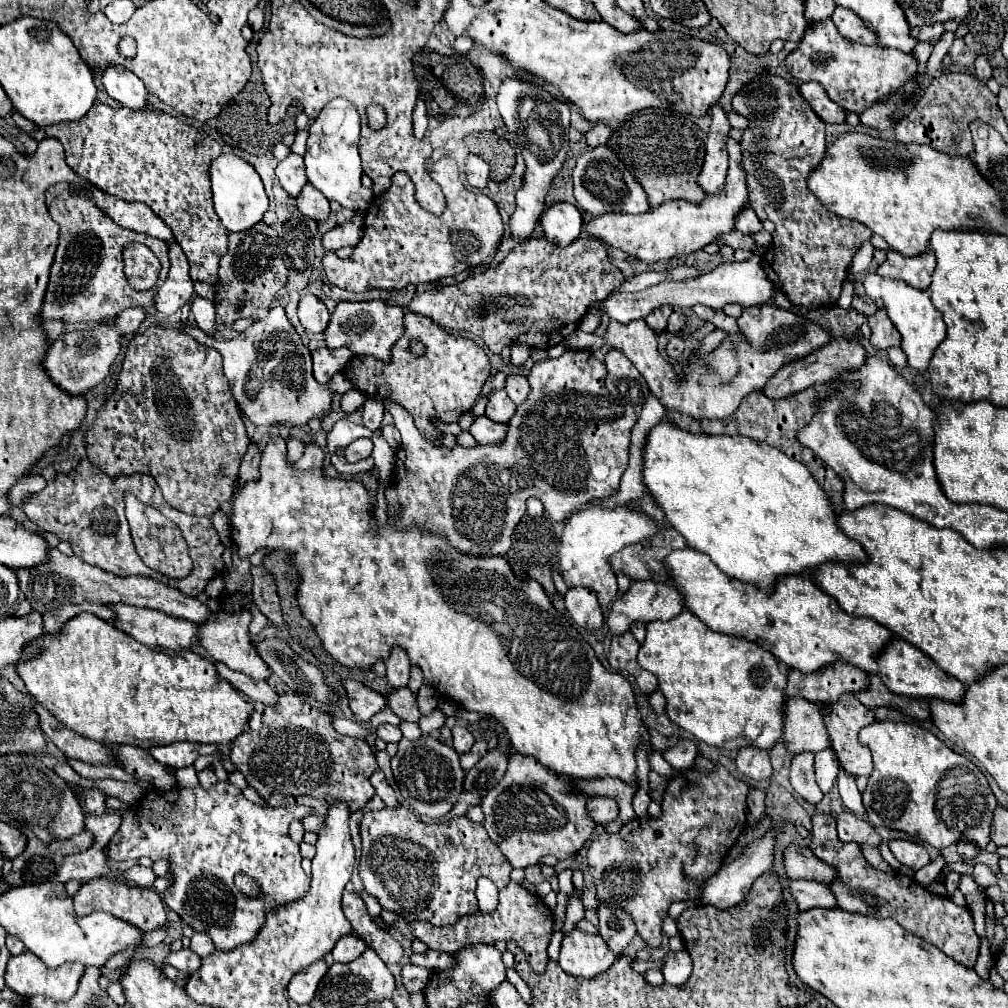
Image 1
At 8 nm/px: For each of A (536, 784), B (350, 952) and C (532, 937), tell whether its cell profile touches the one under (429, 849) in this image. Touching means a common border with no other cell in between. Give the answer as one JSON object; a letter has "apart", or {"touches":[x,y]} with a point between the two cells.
{"A":{"touches":[496,845]},"B":"apart","C":{"touches":[442,924]}}

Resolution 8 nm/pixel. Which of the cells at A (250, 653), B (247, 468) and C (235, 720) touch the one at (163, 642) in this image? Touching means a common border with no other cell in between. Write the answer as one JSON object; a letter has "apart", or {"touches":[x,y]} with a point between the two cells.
{"A":{"touches":[196,632]},"B":"apart","C":{"touches":[141,642]}}

